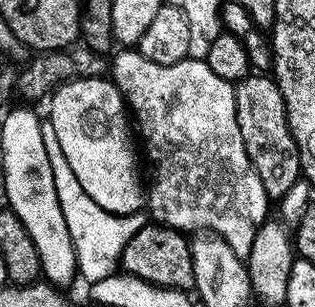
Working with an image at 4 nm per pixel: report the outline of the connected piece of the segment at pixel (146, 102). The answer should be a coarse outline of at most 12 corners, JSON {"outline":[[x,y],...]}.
{"outline":[[112,60],[154,163],[150,212],[249,258],[272,201],[235,85]]}

